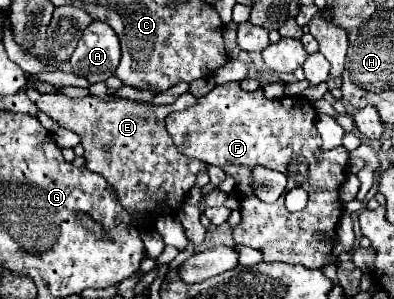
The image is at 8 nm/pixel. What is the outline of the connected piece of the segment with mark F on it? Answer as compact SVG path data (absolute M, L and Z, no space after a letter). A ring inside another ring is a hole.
M238 82L212 88L206 96L182 112L172 112L166 118L166 128L176 148L204 164L214 164L224 170L226 176L236 180L236 194L240 194L242 220L232 228L236 244L244 244L262 252L262 262L302 264L306 268L322 268L330 264L332 240L336 226L344 212L344 204L338 198L338 188L346 180L349 151L344 146L323 151L322 162L314 160L314 152L320 150L322 138L314 126L314 106L302 96L284 96L280 100L264 98L262 90L244 92ZM266 166L276 172L284 172L290 188L304 188L308 192L308 204L302 212L288 212L284 200L264 204L252 190L252 168Z

